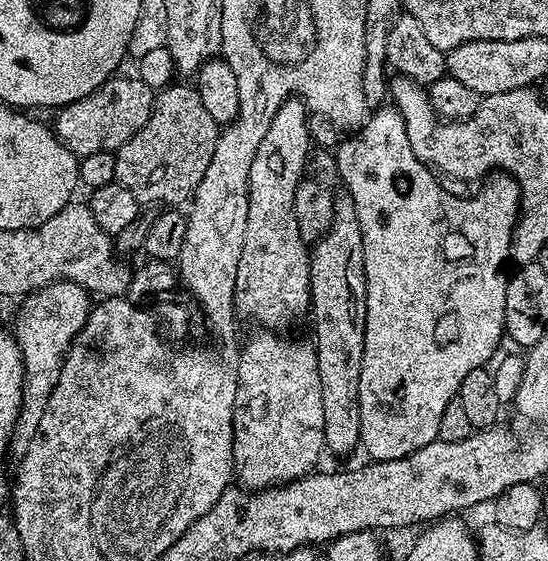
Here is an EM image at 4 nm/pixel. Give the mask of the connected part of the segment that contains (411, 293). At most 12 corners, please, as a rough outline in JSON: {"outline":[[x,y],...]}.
{"outline":[[394,108],[334,151],[362,449],[436,441],[505,337],[519,182],[454,198]]}

